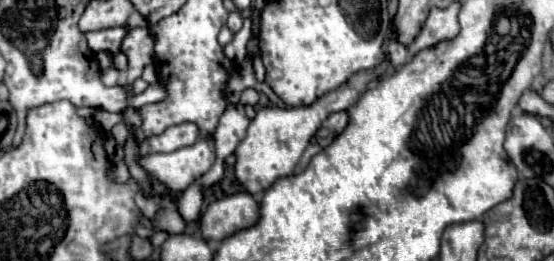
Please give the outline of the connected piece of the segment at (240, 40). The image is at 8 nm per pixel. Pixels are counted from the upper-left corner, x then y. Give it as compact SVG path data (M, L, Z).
M245 18L243 28L235 34L233 42L223 48L227 58L231 58L231 60L235 60L235 62L243 62L243 60L247 58L247 40L249 40L249 36L251 36L251 24L253 24L253 20L251 20L251 18Z

